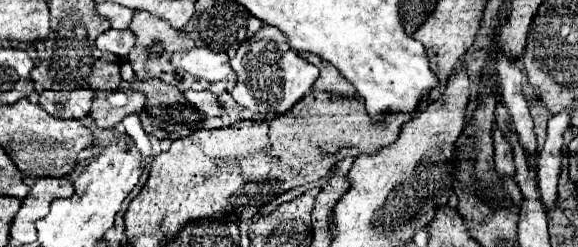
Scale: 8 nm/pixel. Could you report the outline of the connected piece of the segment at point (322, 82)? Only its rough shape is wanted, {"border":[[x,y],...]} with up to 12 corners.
{"border":[[302,54],[318,66],[314,90],[356,98],[356,90],[340,72],[314,54]]}

